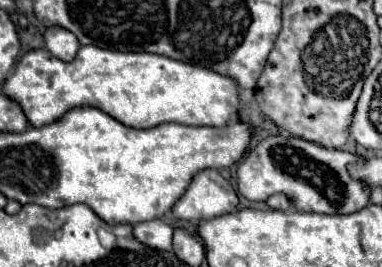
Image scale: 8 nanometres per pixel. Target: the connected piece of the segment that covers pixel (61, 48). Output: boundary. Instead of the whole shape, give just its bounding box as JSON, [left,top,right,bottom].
[43,26,81,62]

